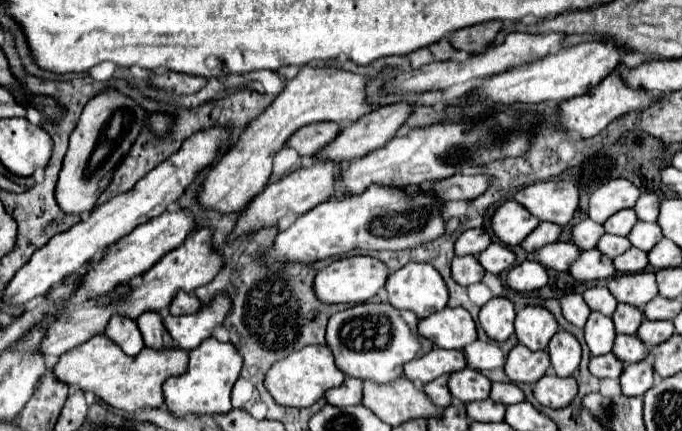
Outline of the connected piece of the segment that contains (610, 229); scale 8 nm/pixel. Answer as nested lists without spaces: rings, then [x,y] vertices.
[[[630,208],[630,210],[620,210],[618,214],[614,214],[610,220],[604,222],[604,226],[606,226],[606,232],[608,232],[608,234],[628,236],[636,222],[638,222],[638,216],[636,216],[634,210]]]

